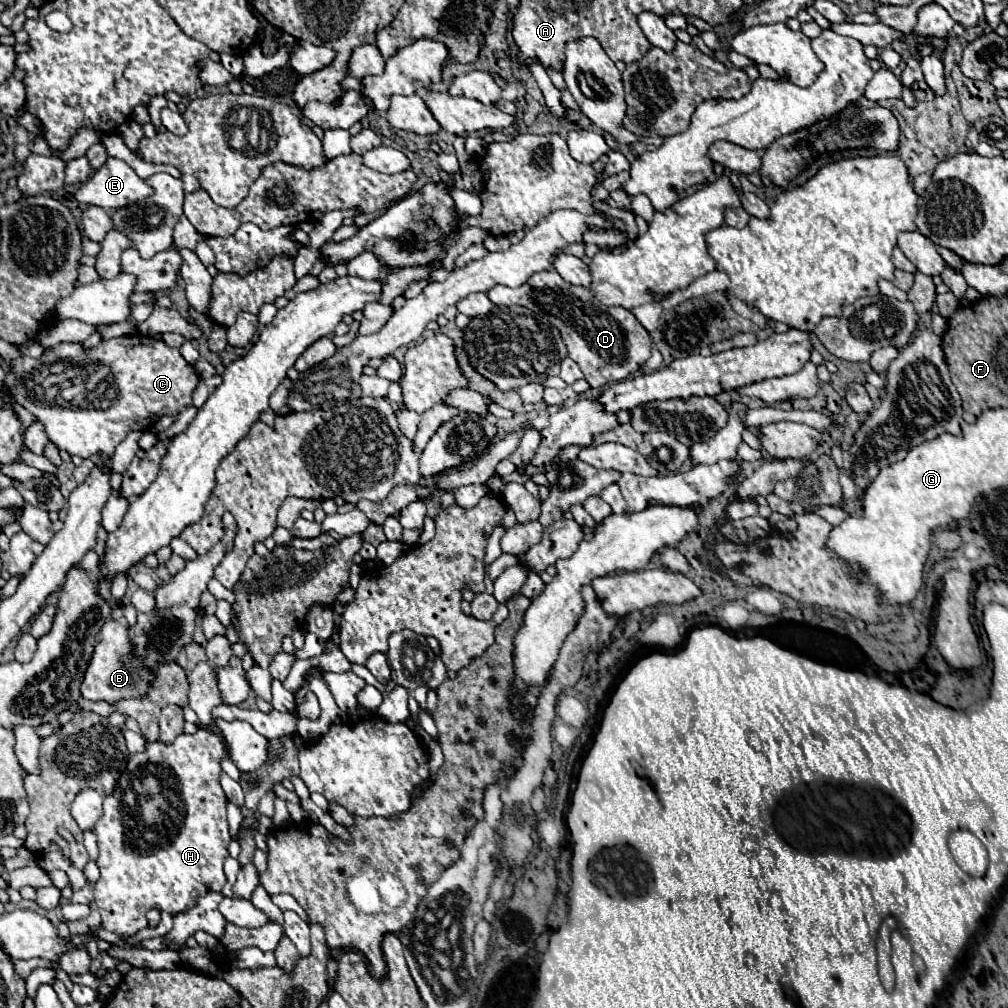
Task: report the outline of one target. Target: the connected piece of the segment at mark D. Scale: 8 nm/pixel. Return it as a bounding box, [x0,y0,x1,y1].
[488,271,650,389]

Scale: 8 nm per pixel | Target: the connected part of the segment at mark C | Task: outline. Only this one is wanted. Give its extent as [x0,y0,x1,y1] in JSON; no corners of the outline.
[32,337,200,459]

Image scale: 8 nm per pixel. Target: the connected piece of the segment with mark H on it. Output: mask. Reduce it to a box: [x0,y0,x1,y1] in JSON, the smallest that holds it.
[94,723,232,939]

